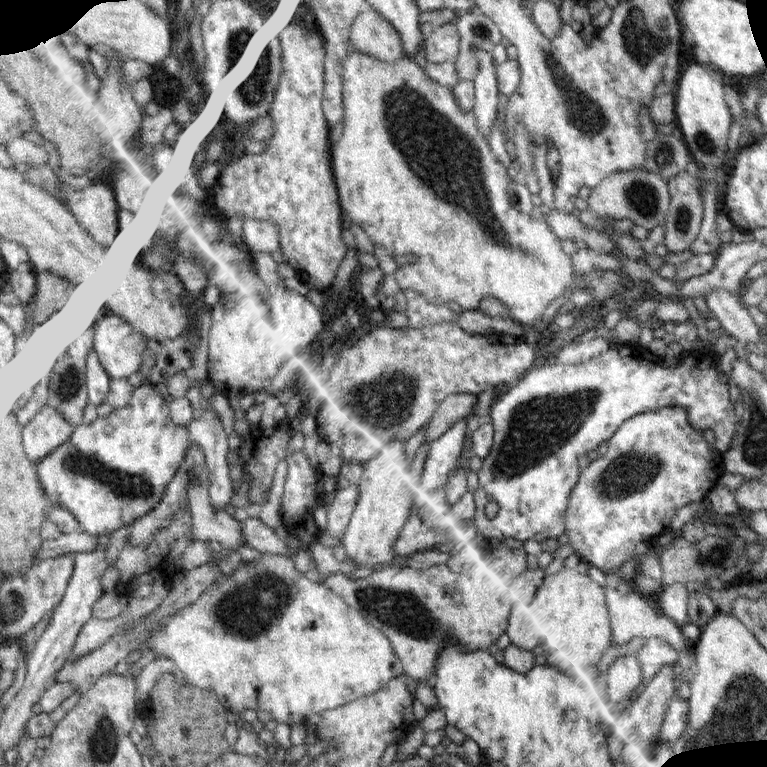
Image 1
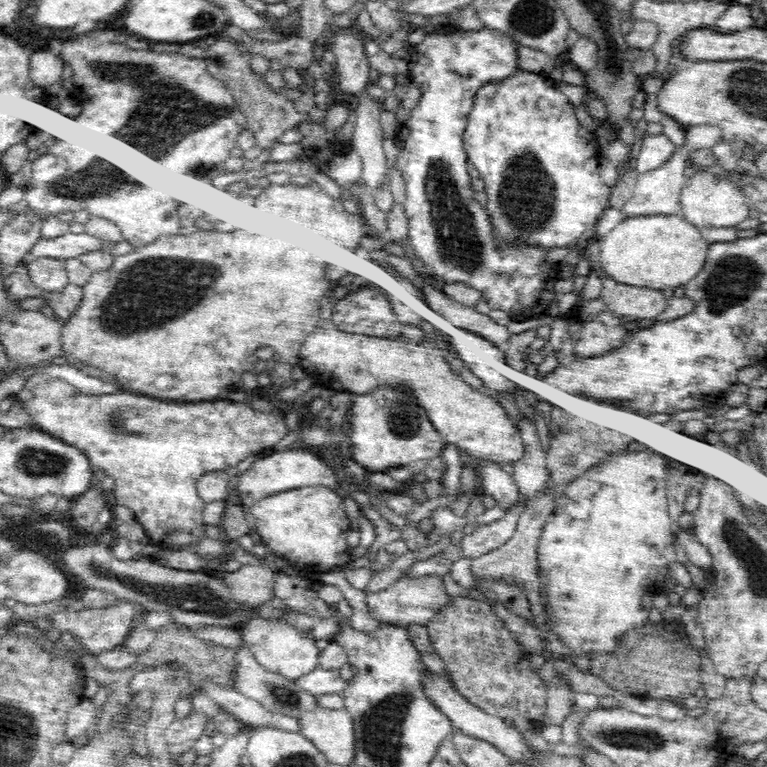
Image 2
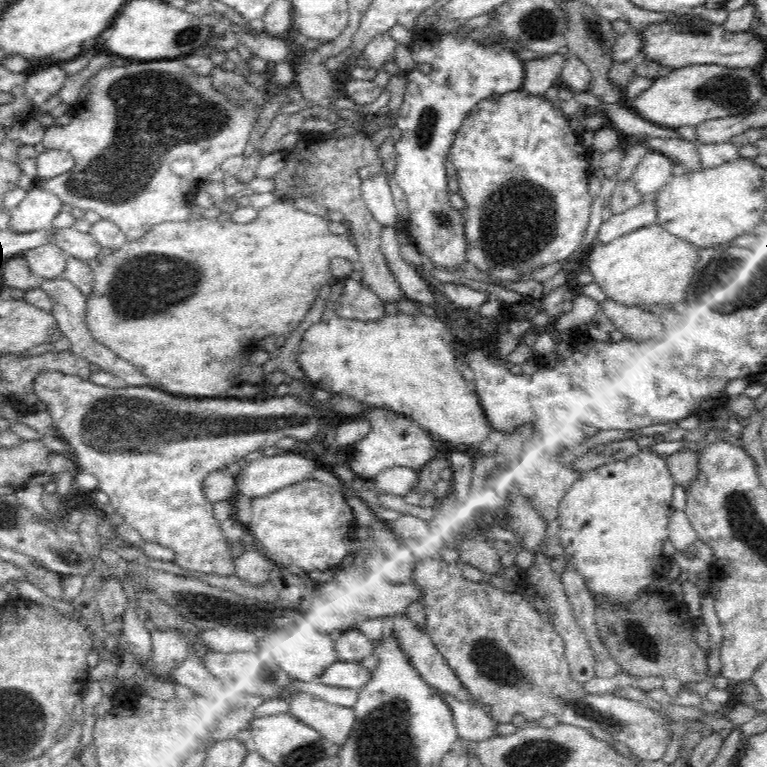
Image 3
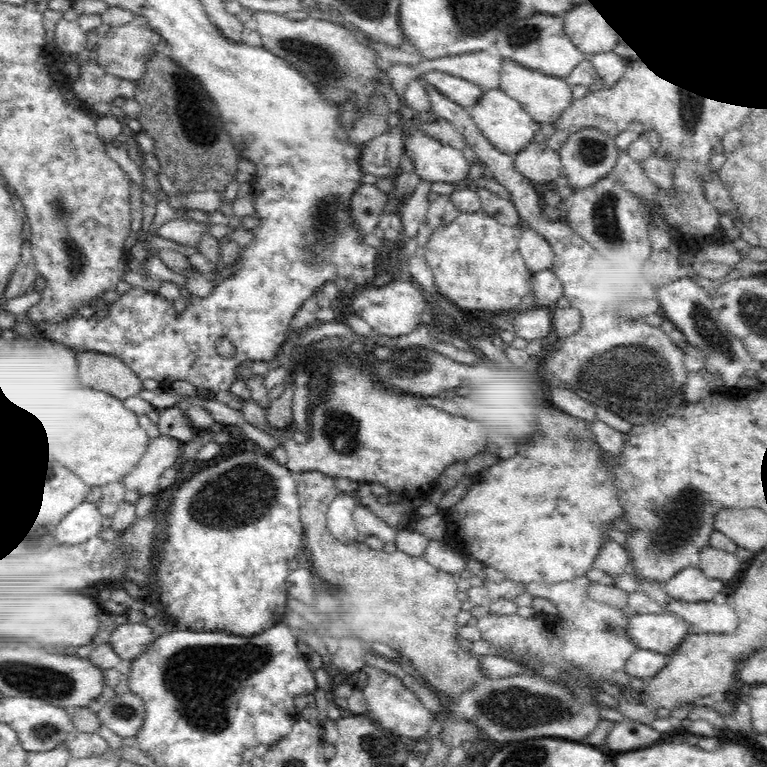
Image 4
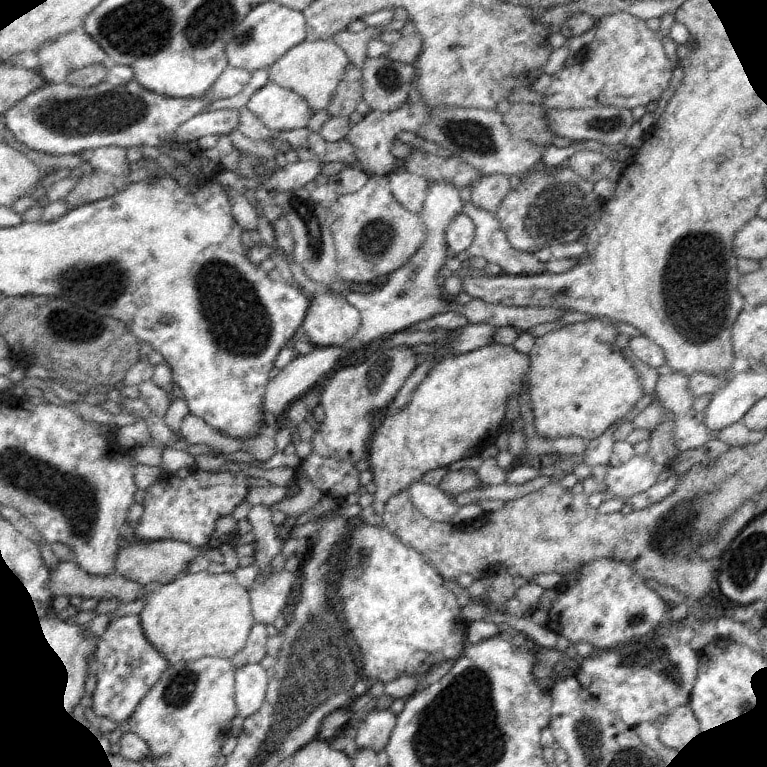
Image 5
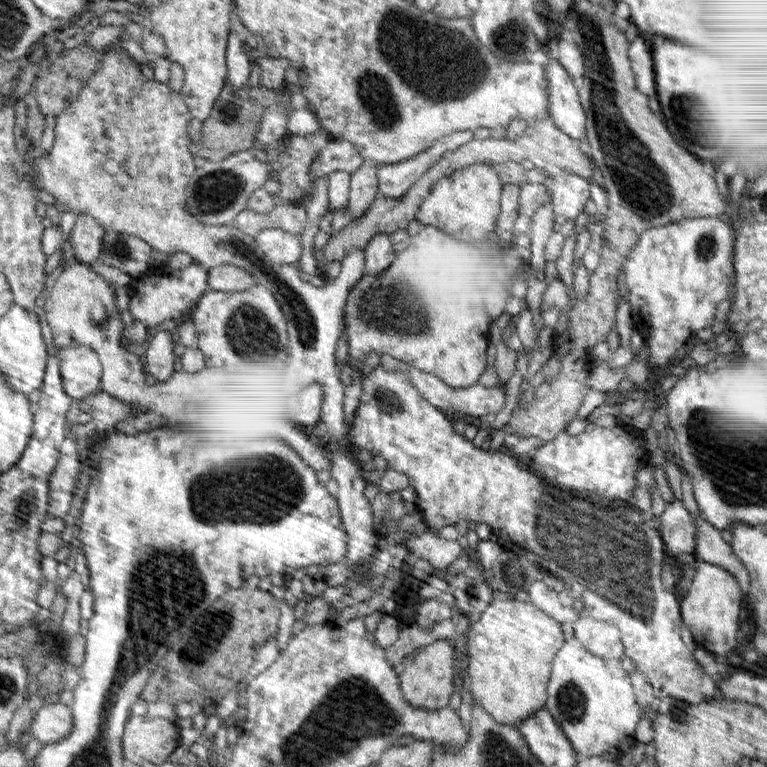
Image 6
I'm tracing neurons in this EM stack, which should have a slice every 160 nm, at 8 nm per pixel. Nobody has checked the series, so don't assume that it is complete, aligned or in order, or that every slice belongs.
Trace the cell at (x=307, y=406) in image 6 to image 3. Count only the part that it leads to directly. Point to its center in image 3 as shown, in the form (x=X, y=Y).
(x=394, y=440)

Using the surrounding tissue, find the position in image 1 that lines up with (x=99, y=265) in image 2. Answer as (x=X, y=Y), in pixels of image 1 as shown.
(x=464, y=89)

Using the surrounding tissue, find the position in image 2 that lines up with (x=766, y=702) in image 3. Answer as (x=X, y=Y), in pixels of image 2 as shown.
(x=757, y=715)

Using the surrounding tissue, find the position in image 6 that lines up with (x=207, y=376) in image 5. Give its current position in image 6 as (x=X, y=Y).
(x=302, y=540)

